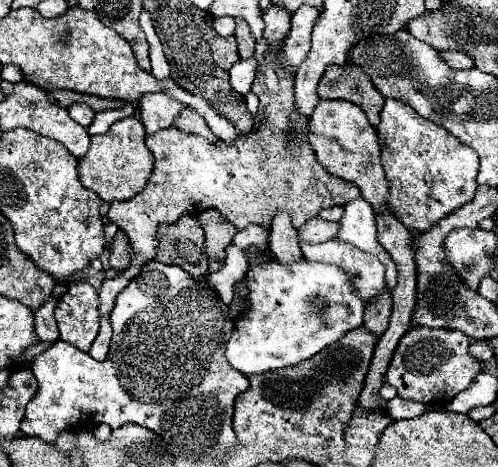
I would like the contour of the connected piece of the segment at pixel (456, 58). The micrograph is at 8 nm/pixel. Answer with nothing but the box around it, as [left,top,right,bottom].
[441,52,475,70]

